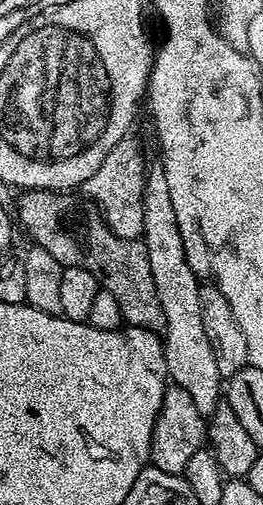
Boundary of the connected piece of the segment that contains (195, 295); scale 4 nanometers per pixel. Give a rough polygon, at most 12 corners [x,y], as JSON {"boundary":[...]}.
{"boundary":[[187,258],[151,266],[172,385],[223,396]]}

